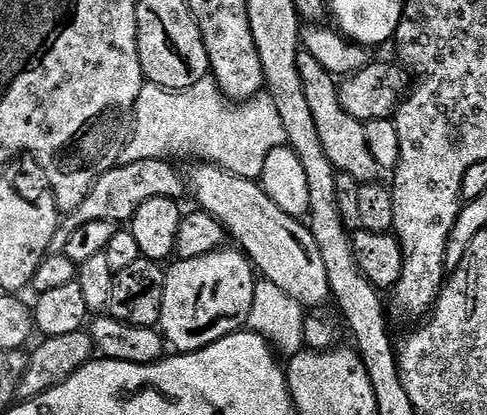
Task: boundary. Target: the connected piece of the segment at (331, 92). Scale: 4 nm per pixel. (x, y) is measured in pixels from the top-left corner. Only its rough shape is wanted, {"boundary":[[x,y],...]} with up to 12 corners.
{"boundary":[[303,49],[300,79],[324,152],[339,173],[380,170],[366,126],[340,107],[335,76]]}

